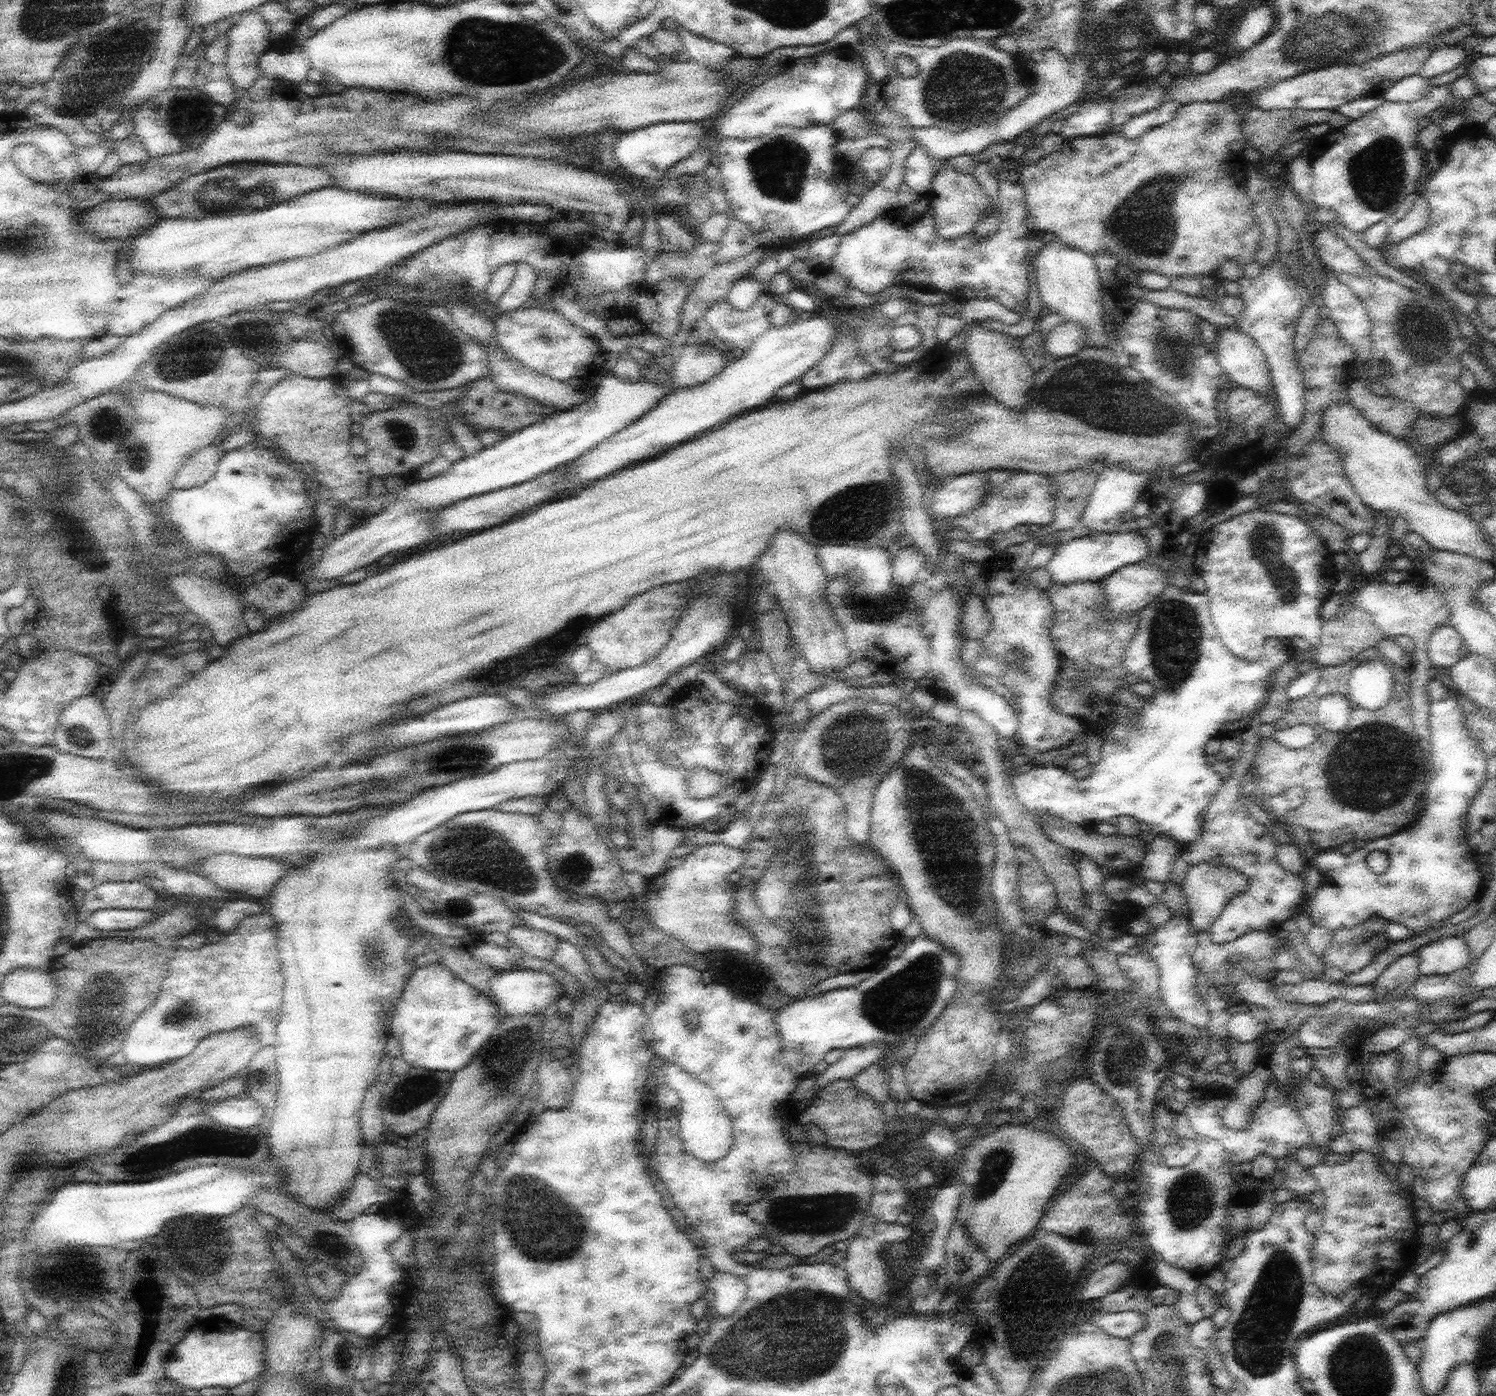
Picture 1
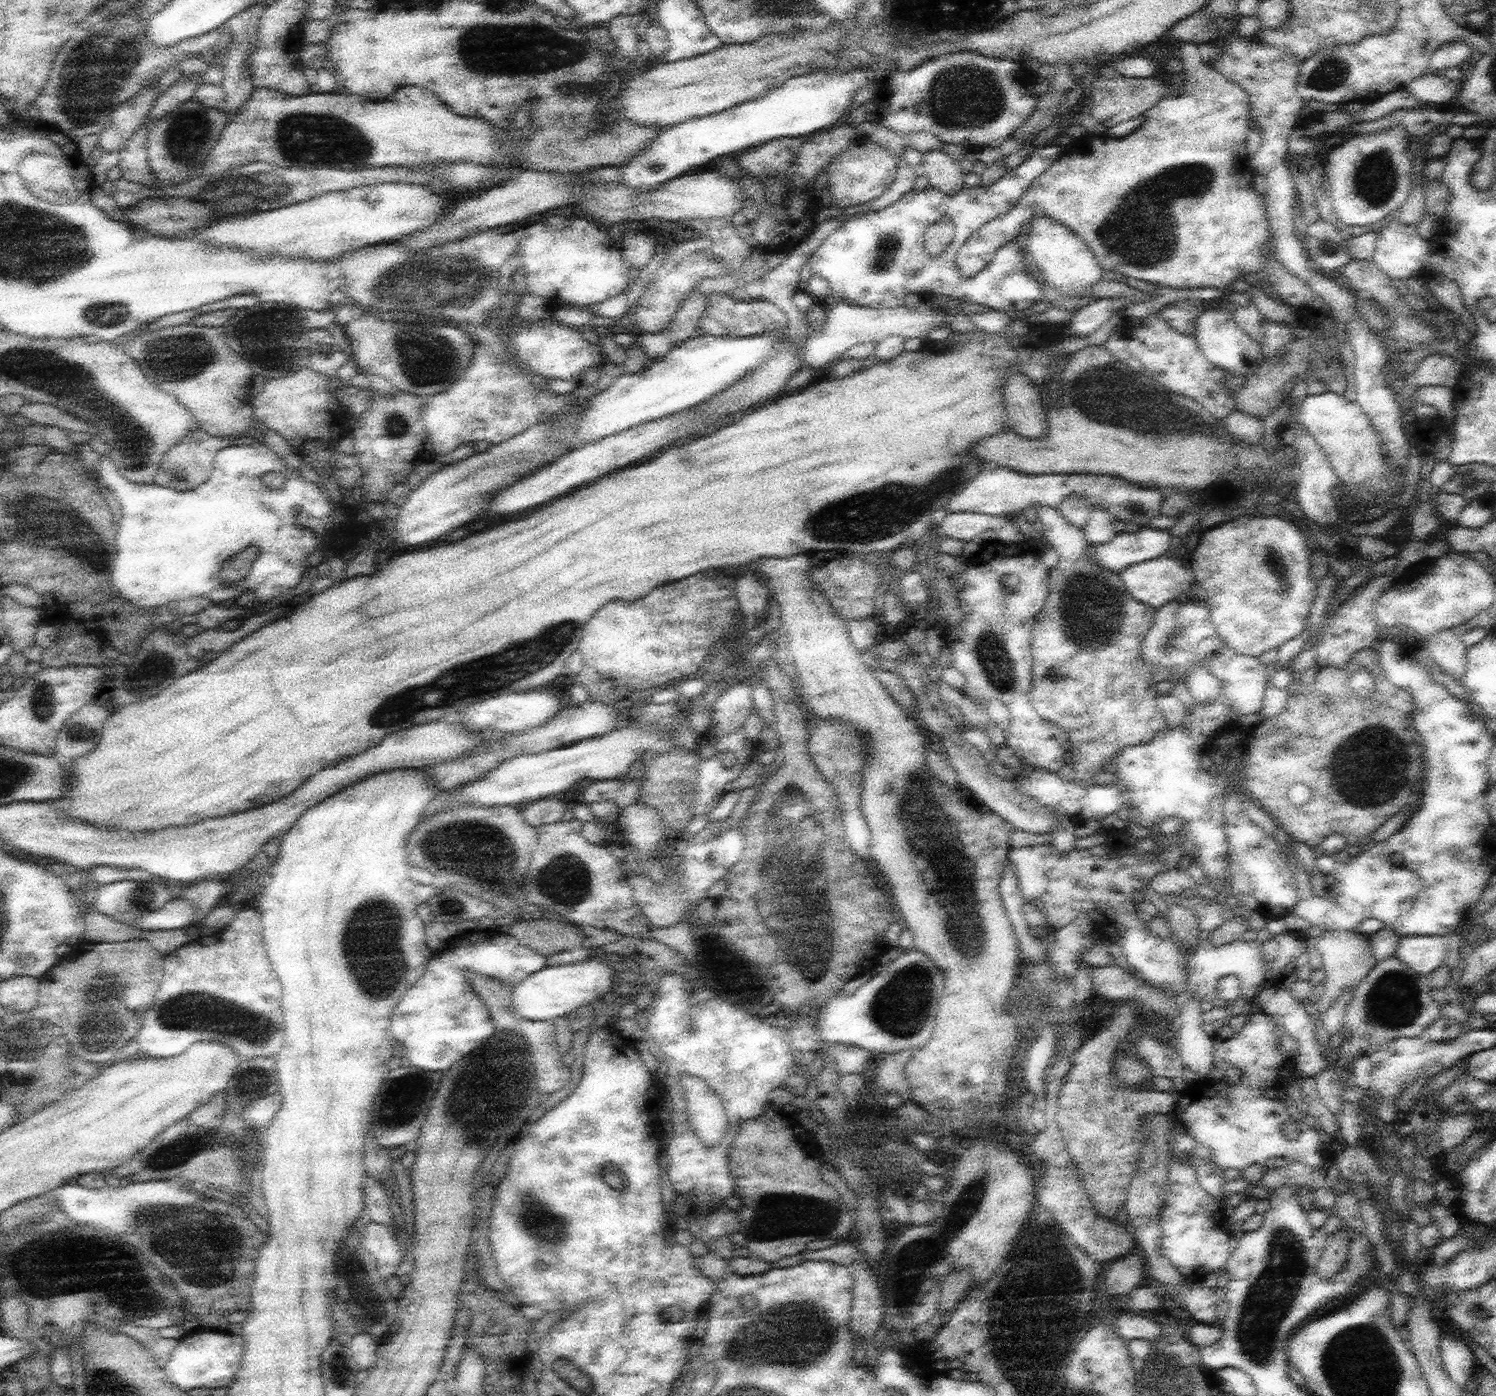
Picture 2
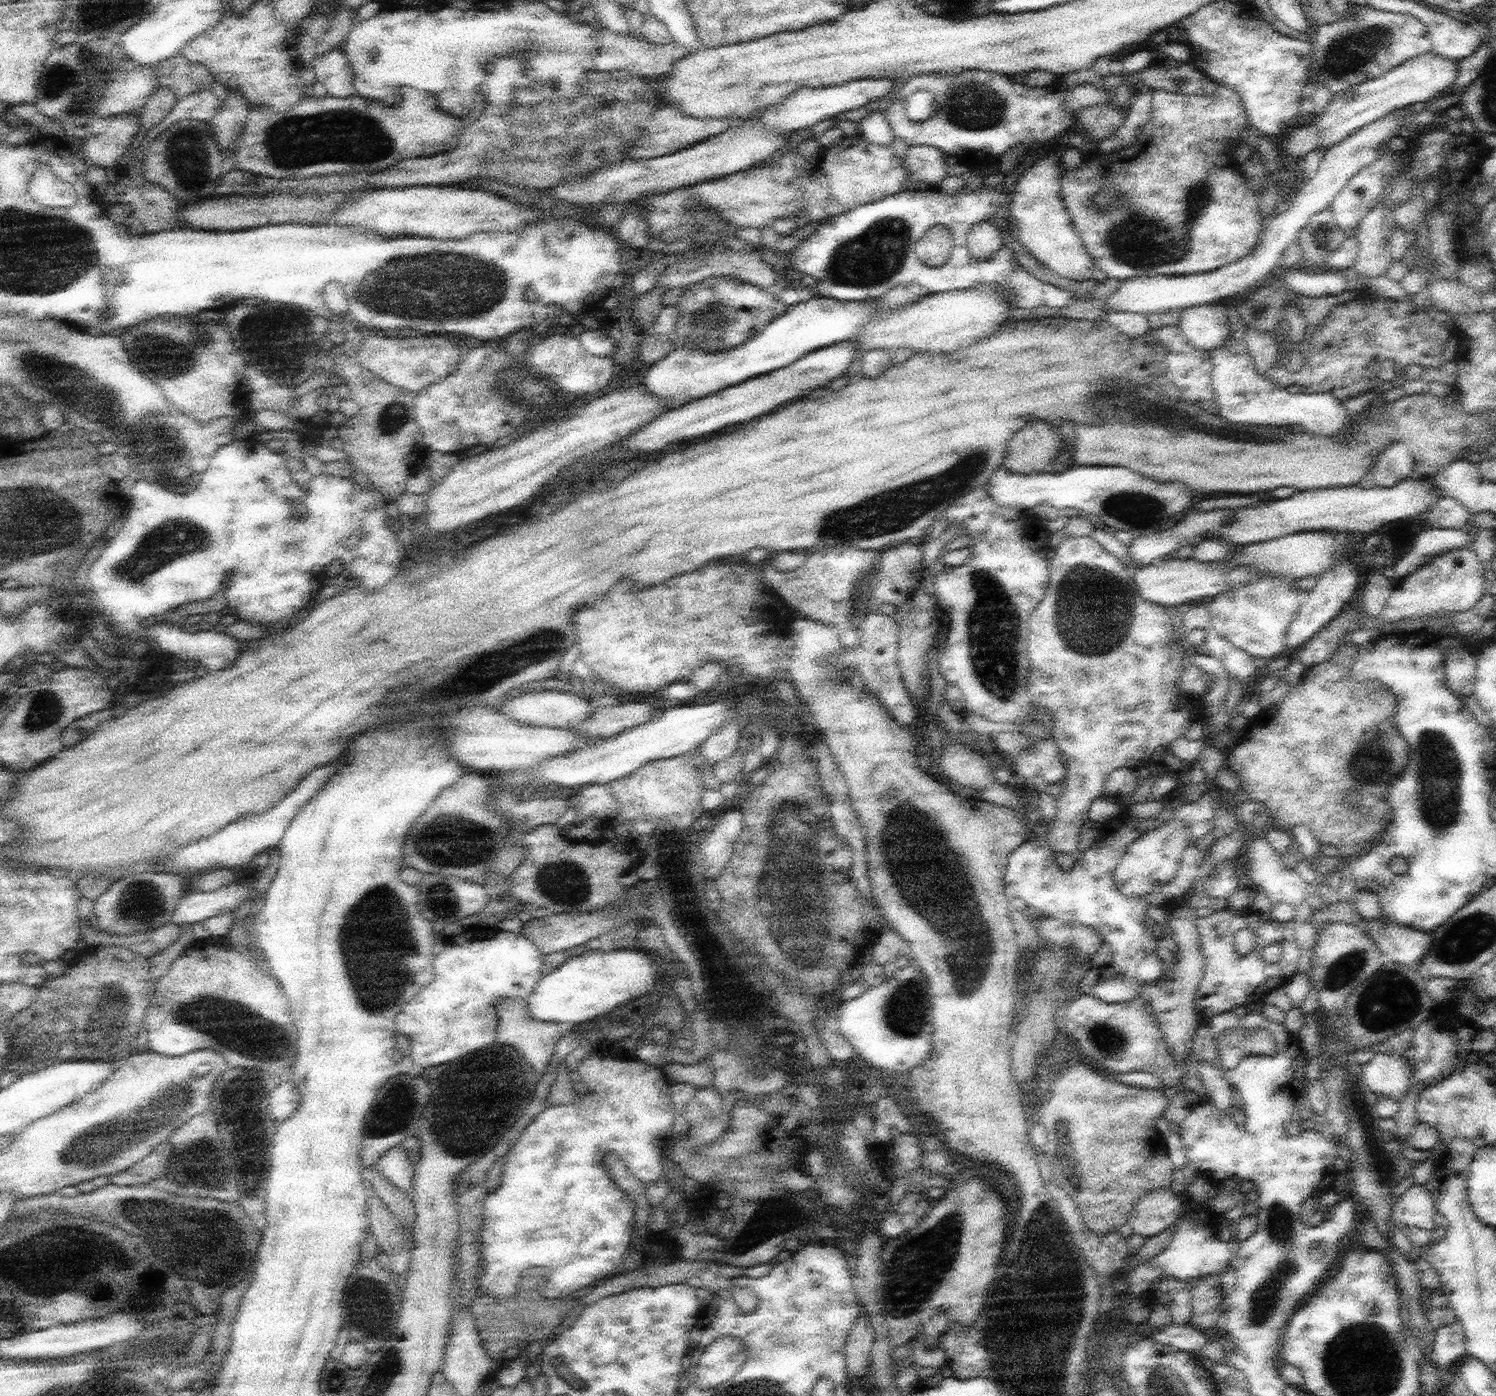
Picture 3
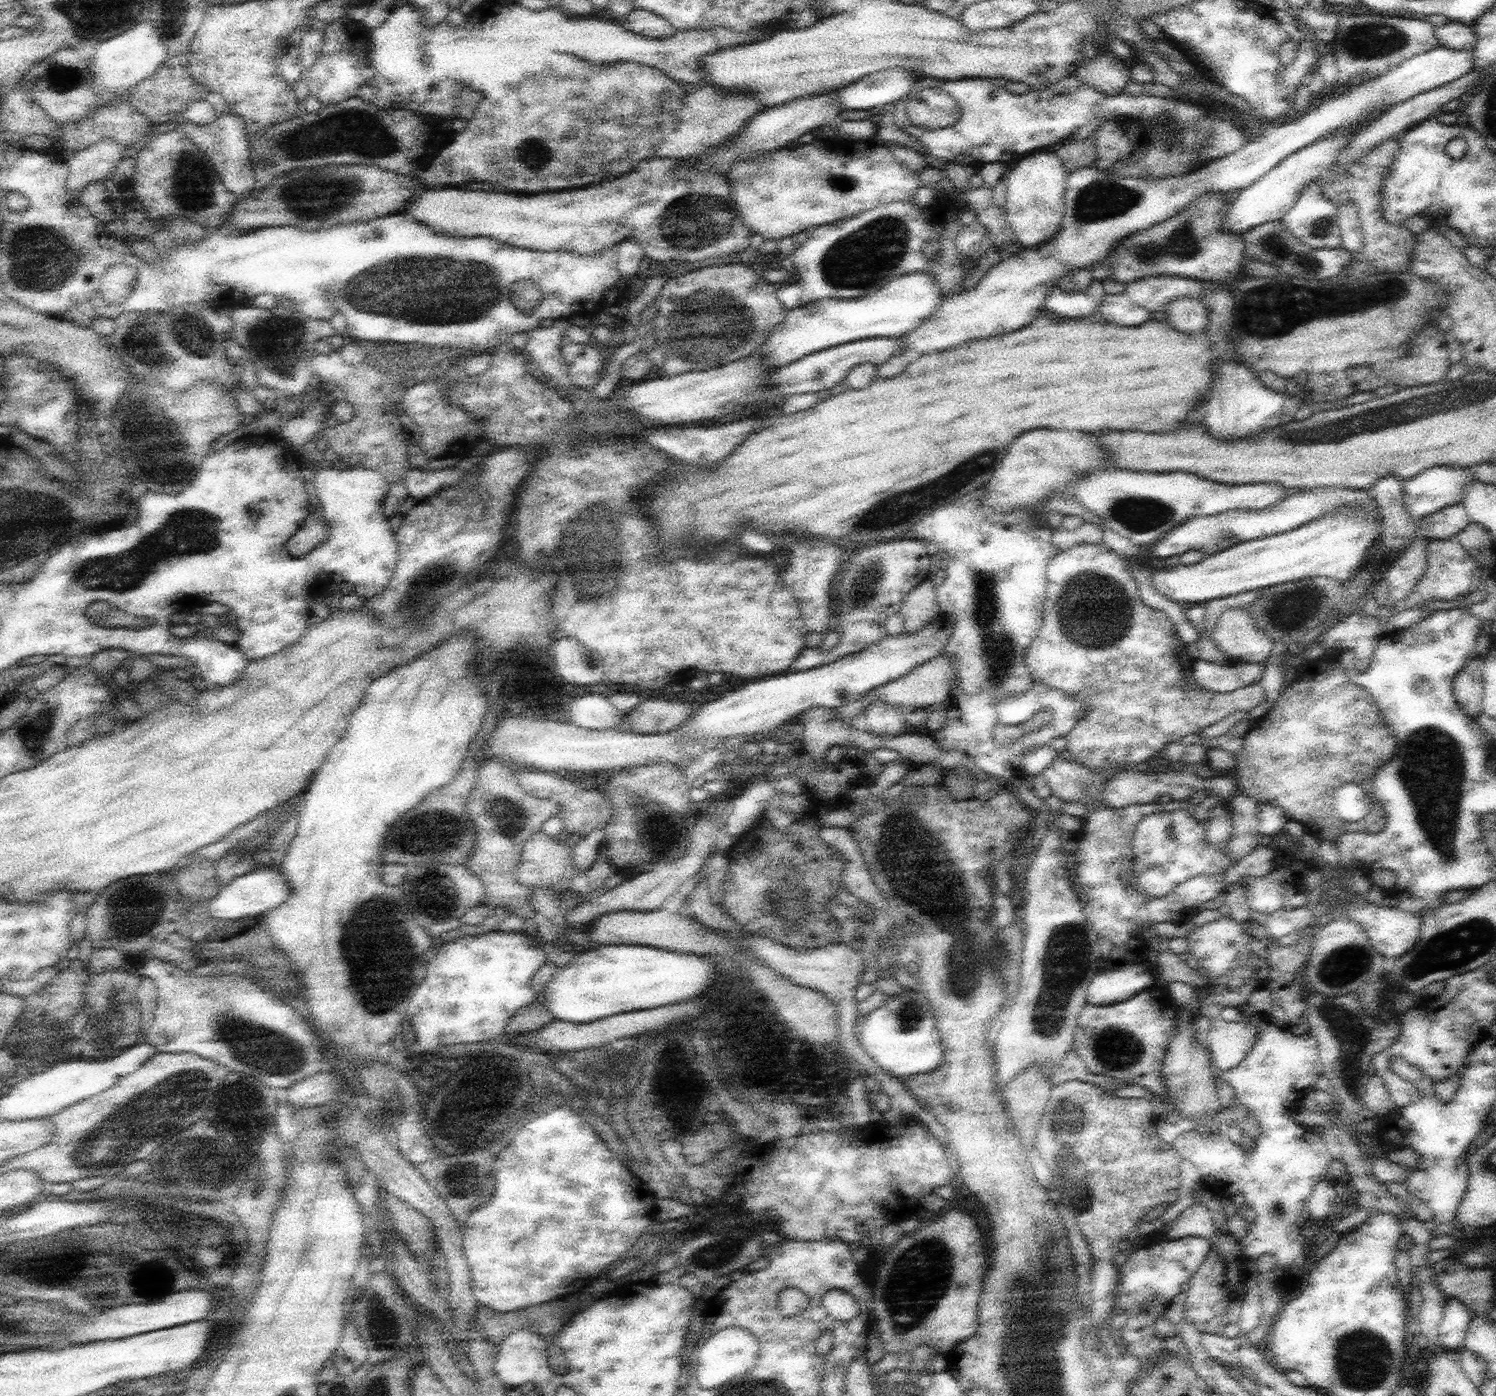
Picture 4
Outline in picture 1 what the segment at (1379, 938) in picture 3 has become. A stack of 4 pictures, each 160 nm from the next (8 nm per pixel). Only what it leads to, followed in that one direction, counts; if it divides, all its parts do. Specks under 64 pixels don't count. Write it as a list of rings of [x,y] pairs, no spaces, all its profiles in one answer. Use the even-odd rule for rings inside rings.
[[[1462,935],[1427,943],[1417,950],[1417,955],[1422,976],[1450,974],[1474,961],[1467,940]]]

